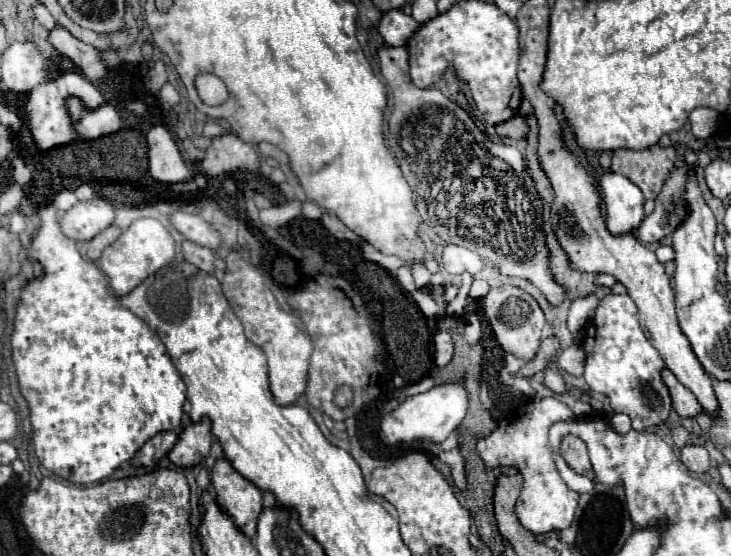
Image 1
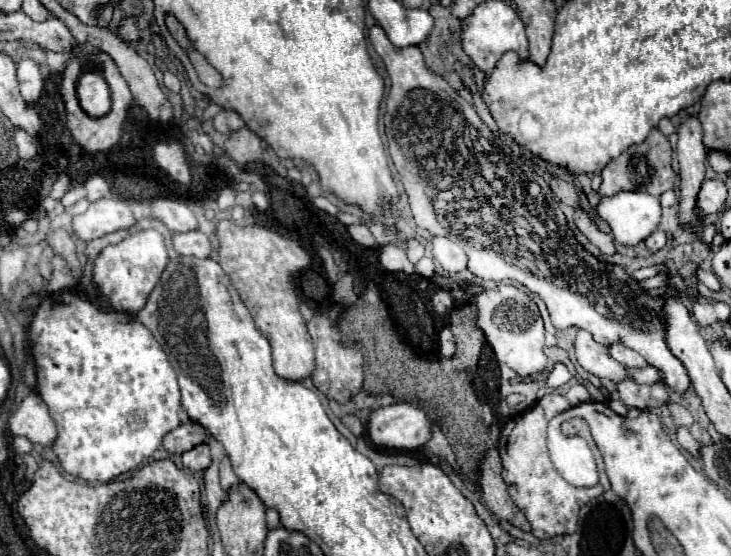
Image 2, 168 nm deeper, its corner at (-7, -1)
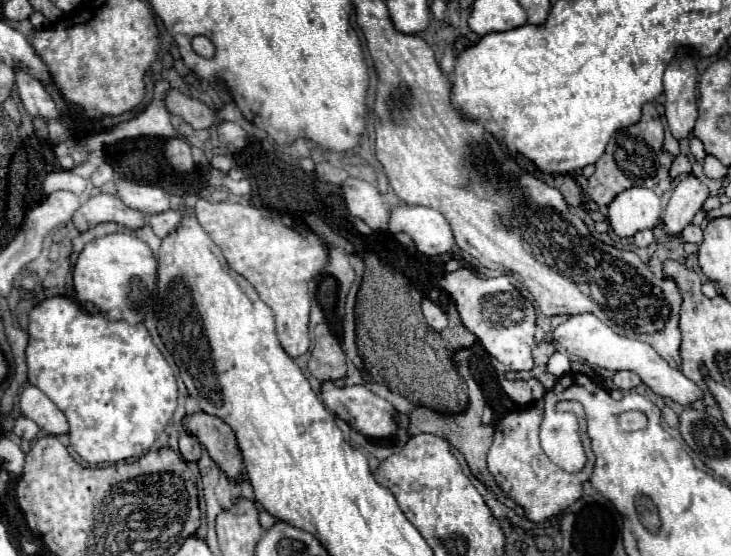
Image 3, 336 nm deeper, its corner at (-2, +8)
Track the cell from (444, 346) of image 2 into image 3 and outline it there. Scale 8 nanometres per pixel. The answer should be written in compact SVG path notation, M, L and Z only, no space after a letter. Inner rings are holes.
M423 299L423 315L427 319L427 325L433 327L435 331L441 331L447 327L447 315L431 299Z

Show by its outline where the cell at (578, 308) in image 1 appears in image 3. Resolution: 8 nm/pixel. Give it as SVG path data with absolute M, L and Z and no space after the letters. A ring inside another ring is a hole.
M591 313L569 317L565 323L557 325L551 333L545 333L543 341L559 343L563 349L567 349L567 353L581 357L589 365L597 365L597 367L603 367L609 371L621 371L621 369L635 371L653 393L657 393L661 397L669 397L685 407L703 397L703 389L697 383L693 383L691 379L687 379L679 369L669 367L669 363L665 359L661 359L651 345L613 333L613 329L609 325L605 325L601 319L597 319Z

